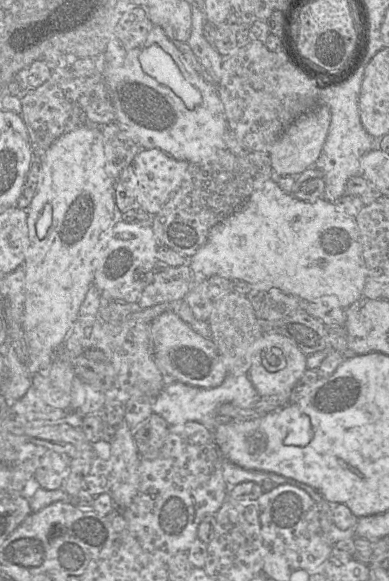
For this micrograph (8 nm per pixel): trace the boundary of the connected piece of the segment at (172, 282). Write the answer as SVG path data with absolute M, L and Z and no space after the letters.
M187 263L181 266L158 265L137 303L145 309L159 303L182 302L191 285L192 270Z

